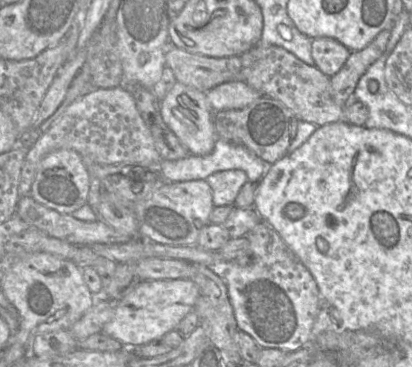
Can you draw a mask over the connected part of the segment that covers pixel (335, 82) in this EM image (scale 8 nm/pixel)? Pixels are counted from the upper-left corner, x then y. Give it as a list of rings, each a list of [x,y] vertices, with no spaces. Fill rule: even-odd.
[[[386,28],[365,48],[351,52],[343,67],[330,77],[331,95],[337,104],[345,106],[354,99],[353,93],[359,79],[383,55],[389,38],[390,28]]]

